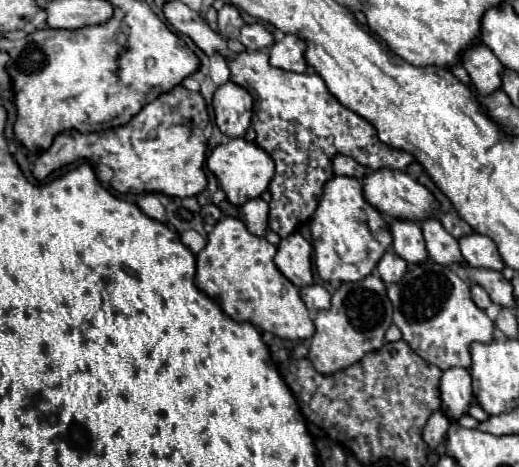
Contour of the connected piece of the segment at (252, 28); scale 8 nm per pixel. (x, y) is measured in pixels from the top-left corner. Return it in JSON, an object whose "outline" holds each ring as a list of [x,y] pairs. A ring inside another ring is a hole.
{"outline":[[[249,24],[241,28],[239,40],[245,44],[245,48],[251,50],[269,50],[275,44],[275,36],[261,24]]]}

